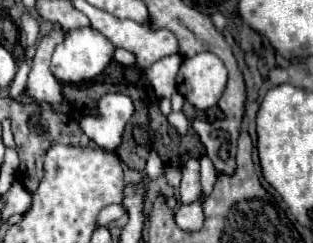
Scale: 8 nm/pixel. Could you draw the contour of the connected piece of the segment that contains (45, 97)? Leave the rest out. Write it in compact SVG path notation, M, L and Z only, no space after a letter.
M53 30L49 36L45 36L41 40L37 54L33 58L33 68L29 72L29 82L27 82L27 90L25 90L37 102L47 102L51 106L57 106L63 102L61 86L49 70L51 52L63 40L63 34L65 34L65 30Z

